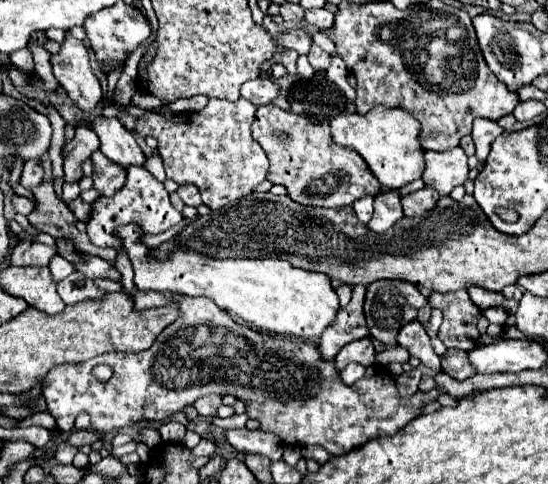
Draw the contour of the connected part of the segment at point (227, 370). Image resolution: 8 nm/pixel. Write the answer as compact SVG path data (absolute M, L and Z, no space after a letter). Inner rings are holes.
M136 292L134 294L136 310L158 308L164 302L176 302L180 308L180 316L162 330L162 334L156 338L150 350L142 350L138 354L134 352L102 354L102 356L94 356L78 364L54 366L46 374L42 382L42 396L46 398L48 412L56 418L60 430L70 432L74 428L76 416L84 412L90 416L92 428L100 434L102 432L106 434L110 430L128 426L144 418L146 420L166 420L166 416L182 410L188 404L194 404L200 396L234 394L236 398L242 398L246 402L248 416L252 420L258 420L264 432L276 434L286 446L316 444L328 450L332 456L342 456L350 452L350 448L358 448L374 438L396 434L420 414L420 408L426 402L436 400L436 396L442 394L440 388L434 388L432 392L416 392L416 396L402 400L398 398L394 380L386 374L384 366L380 364L368 366L366 376L358 380L356 386L344 386L334 364L324 362L316 346L280 338L280 336L268 336L266 332L256 332L248 326L242 326L234 322L222 308L218 308L208 298L190 298L190 296L162 294L162 292ZM96 364L108 364L114 370L108 382L100 382L92 374L92 368Z

